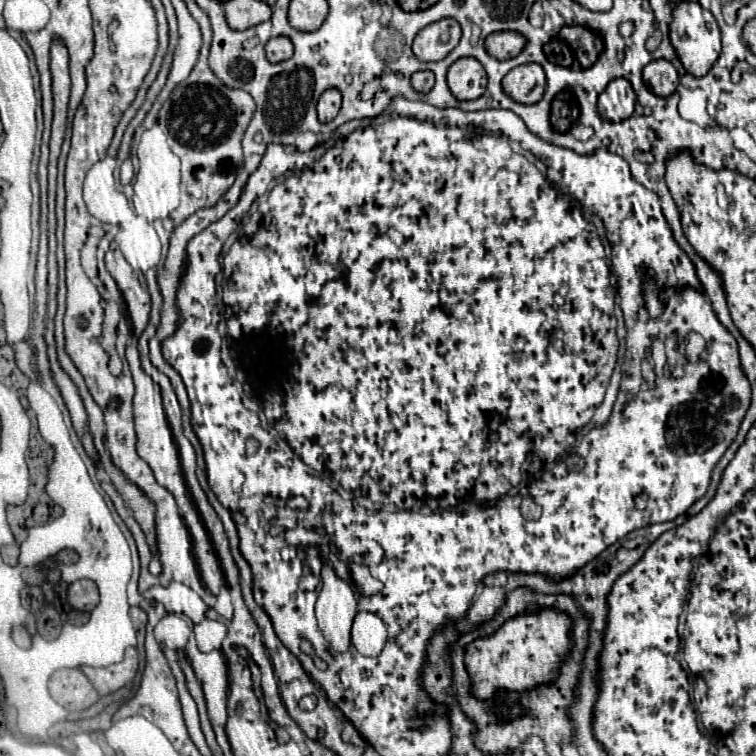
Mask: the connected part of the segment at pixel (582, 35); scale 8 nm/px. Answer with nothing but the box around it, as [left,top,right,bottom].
[560,25,604,67]

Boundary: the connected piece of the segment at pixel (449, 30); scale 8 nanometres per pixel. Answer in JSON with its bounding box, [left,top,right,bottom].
[412,17,462,61]

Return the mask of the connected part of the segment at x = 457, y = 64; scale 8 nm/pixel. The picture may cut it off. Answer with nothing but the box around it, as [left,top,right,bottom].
[448,57,486,99]

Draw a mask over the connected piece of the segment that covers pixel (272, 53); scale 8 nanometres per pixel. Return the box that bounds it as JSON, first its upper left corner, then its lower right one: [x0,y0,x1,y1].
[266,35,294,63]

